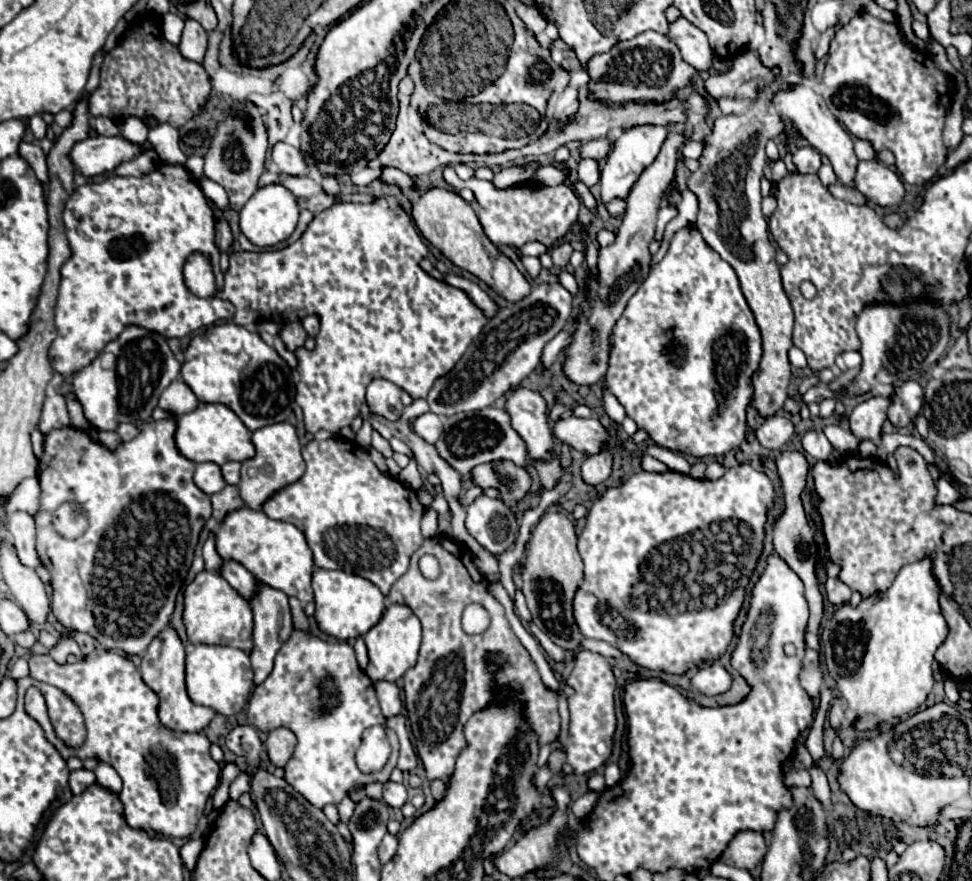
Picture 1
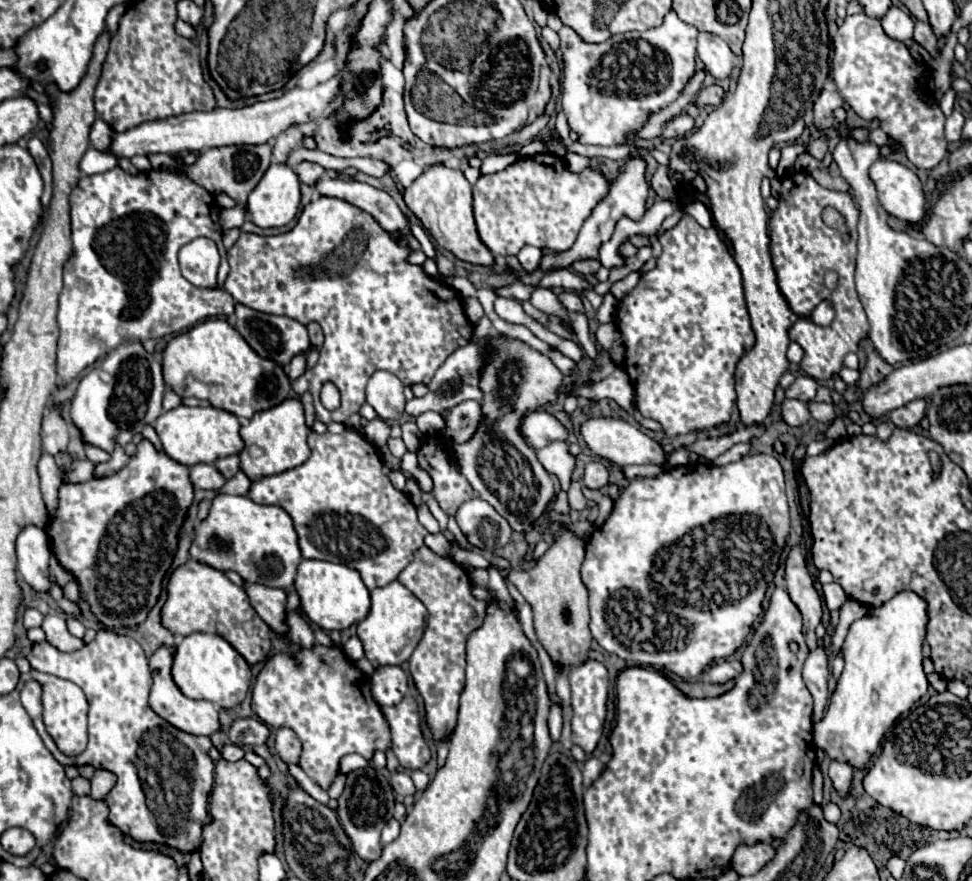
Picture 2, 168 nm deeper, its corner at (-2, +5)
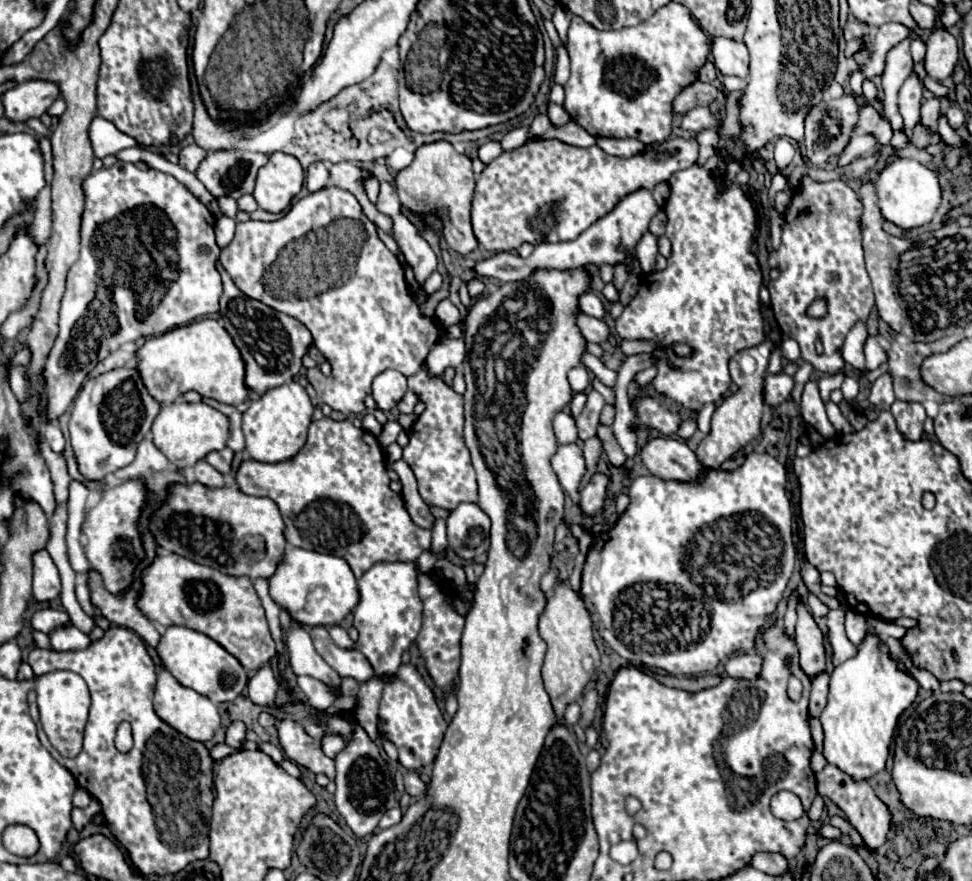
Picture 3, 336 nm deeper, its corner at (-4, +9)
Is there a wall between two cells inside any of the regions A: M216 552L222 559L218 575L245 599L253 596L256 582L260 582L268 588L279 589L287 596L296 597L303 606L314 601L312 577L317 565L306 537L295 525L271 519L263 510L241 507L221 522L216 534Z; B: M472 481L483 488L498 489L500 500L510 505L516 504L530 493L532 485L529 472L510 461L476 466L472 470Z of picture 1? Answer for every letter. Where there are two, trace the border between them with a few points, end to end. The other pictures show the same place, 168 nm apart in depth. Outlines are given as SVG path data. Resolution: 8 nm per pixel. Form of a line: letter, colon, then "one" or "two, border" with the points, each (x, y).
A: two, border (222, 560), (236, 560), (247, 569), (256, 581)
B: one

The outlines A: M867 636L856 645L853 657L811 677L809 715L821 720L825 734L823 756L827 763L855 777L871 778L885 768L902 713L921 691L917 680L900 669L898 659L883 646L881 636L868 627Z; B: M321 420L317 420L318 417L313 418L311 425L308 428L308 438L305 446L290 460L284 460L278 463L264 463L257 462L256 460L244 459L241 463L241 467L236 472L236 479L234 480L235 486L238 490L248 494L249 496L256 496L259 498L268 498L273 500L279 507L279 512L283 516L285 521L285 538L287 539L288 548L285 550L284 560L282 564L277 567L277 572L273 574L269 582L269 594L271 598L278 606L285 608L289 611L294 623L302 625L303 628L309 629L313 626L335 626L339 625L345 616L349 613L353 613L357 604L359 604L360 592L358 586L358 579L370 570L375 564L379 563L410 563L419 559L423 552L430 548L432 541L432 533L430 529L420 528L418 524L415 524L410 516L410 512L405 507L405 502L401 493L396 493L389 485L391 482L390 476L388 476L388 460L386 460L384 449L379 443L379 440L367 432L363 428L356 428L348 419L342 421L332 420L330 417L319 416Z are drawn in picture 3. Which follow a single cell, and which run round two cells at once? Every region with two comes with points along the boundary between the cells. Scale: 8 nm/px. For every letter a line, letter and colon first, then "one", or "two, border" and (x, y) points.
A: two, border (830, 670), (827, 700), (819, 717)
B: two, border (288, 546), (338, 555), (346, 562), (357, 579)

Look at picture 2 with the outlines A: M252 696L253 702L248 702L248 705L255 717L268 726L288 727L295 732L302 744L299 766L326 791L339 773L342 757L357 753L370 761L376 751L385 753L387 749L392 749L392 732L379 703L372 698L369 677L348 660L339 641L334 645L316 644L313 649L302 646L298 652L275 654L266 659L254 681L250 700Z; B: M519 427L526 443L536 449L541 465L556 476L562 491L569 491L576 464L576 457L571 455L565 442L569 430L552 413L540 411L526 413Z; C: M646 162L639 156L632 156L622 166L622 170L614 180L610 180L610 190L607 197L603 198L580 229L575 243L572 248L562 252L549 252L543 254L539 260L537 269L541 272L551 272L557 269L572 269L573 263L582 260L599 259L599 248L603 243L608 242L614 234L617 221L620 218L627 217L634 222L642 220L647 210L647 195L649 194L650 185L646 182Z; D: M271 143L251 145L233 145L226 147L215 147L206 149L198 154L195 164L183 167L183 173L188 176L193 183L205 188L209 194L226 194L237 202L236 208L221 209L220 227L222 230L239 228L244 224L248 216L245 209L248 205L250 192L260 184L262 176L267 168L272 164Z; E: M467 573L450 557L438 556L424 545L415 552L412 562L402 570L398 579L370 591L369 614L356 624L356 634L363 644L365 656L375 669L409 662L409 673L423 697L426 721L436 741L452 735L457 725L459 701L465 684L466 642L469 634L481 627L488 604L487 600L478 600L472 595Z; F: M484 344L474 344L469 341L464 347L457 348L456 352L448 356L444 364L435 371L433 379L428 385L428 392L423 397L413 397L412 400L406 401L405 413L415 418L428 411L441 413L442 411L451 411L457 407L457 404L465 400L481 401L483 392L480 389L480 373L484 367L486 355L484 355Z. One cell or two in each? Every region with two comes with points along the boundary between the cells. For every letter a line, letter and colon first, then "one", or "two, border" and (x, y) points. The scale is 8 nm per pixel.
A: one
B: two, border (564, 441), (552, 440), (541, 448), (536, 449)
C: one
D: one
E: two, border (397, 581), (404, 585), (423, 604), (427, 613), (422, 635), (412, 650), (408, 661)
F: one

